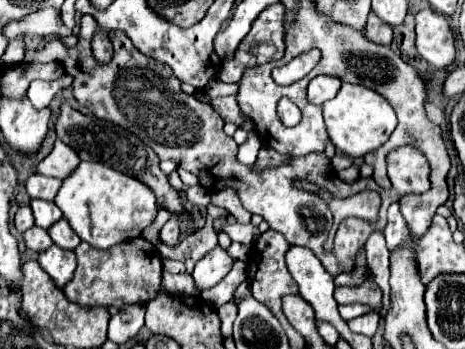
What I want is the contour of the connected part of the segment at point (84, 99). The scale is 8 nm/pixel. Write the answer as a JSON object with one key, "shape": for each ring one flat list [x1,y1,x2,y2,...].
{"shape":[[93,16,81,18,79,42,73,48,67,48,59,38,47,42,41,50,27,50,24,62,48,63,59,62,67,74,73,76,73,96,79,104,91,110,99,120,107,120,117,124,131,134,139,136,149,148,155,150,159,160,173,160,177,166,189,170,199,178,201,188,207,192,221,192,227,186,233,188,245,210,251,214,263,216,271,230,281,232,287,242,295,246,305,246,313,250,313,254,323,262,327,272,333,276,341,272,349,272,353,268,353,258,345,258,337,262,335,254,327,254,323,250,323,242,327,240,329,228,333,224,331,212,323,200,311,196,307,192,299,192,291,180,315,180,315,184,327,188,333,196,347,198,365,188,371,188,381,194,381,210,379,210,379,230,383,230,387,222,387,208,399,198,403,192,425,192,429,188,429,162,421,150,411,146,395,148,387,154,389,180,393,184,391,190,383,190,375,180,359,178,355,182,343,182,331,170,331,160,323,152,311,152,307,156,291,158,287,164,267,168,255,172,253,166,243,166,237,160,237,144,223,132,223,118,213,110,211,104,199,102,195,96,189,96,181,90,181,82,175,78,171,68,165,64,147,58,133,44,123,44,123,40,113,40,115,56,111,64,99,66,91,56,91,36,95,32]]}

